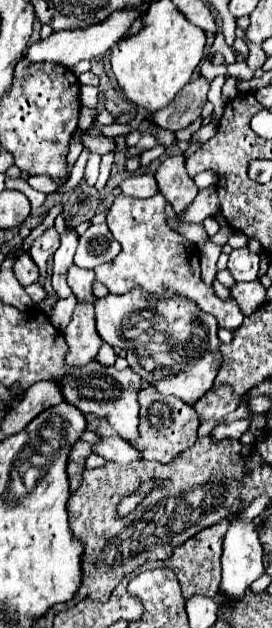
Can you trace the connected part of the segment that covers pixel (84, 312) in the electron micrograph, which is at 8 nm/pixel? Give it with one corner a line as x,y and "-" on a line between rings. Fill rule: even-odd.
82,303
76,305
74,317
64,331
64,337
66,337
66,345
68,345
64,363
68,367
88,365
96,357
96,353
104,341
96,331
94,305
82,305

